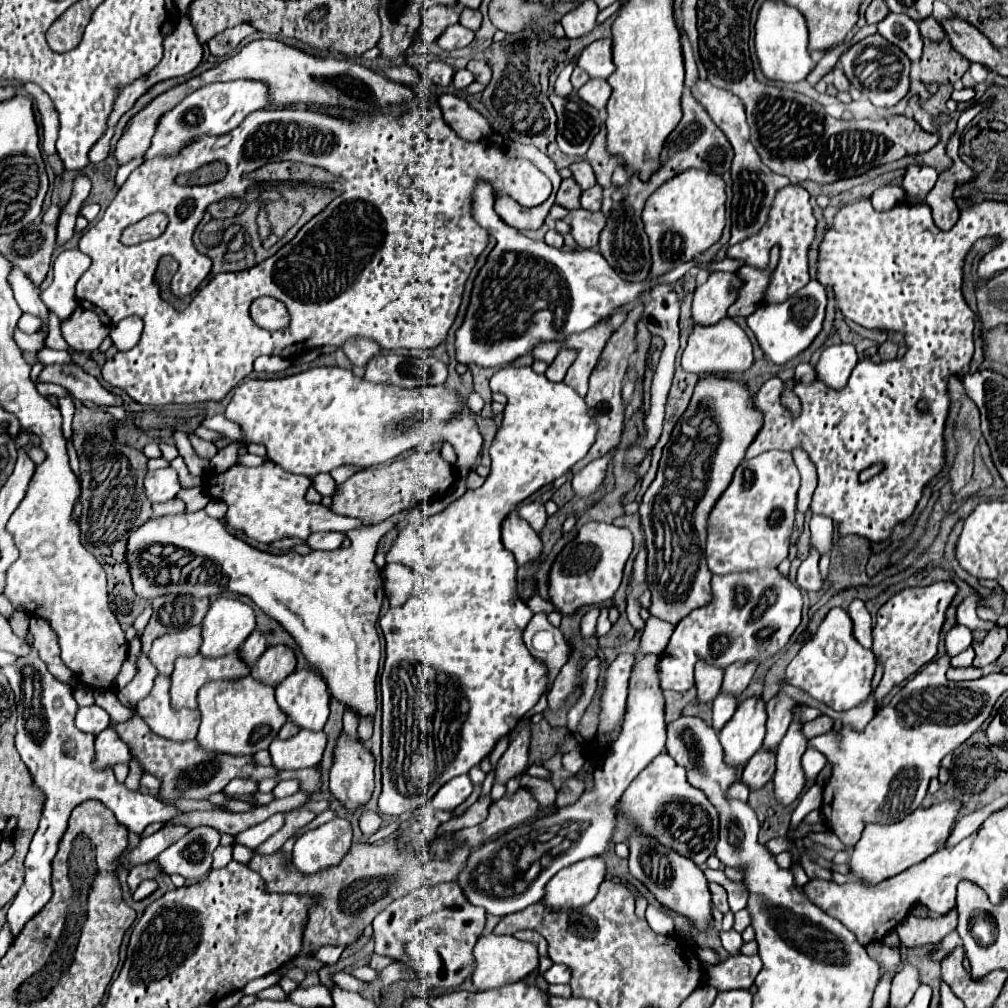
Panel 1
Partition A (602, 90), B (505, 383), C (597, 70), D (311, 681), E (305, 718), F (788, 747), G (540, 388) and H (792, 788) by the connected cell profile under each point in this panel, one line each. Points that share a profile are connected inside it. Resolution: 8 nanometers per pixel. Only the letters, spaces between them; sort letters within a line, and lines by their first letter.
A
B G
C
D E
F H

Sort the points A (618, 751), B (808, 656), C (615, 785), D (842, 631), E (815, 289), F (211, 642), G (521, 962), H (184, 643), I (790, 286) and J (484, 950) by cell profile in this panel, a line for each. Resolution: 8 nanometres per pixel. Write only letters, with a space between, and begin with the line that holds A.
A C
B D
E
F
G J
H
I

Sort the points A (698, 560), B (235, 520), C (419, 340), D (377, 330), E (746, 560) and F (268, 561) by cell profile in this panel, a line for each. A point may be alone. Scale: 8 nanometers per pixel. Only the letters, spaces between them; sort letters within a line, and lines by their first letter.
A
B
C D
E
F

